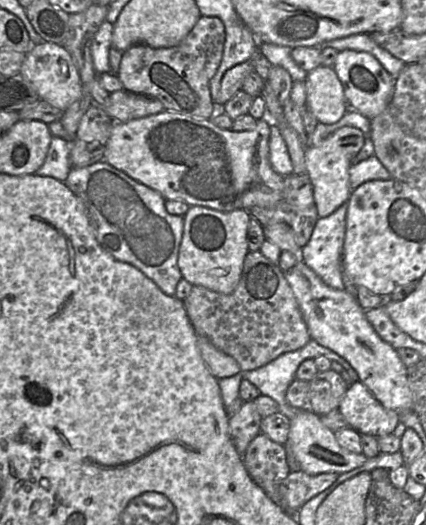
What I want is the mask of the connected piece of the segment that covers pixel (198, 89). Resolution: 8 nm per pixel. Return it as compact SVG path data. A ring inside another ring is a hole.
M201 16L176 46L152 48L136 44L125 50L117 76L123 90L153 97L163 104L164 110L211 119L218 107L211 97L210 81L221 63L224 42L223 22L217 17Z

